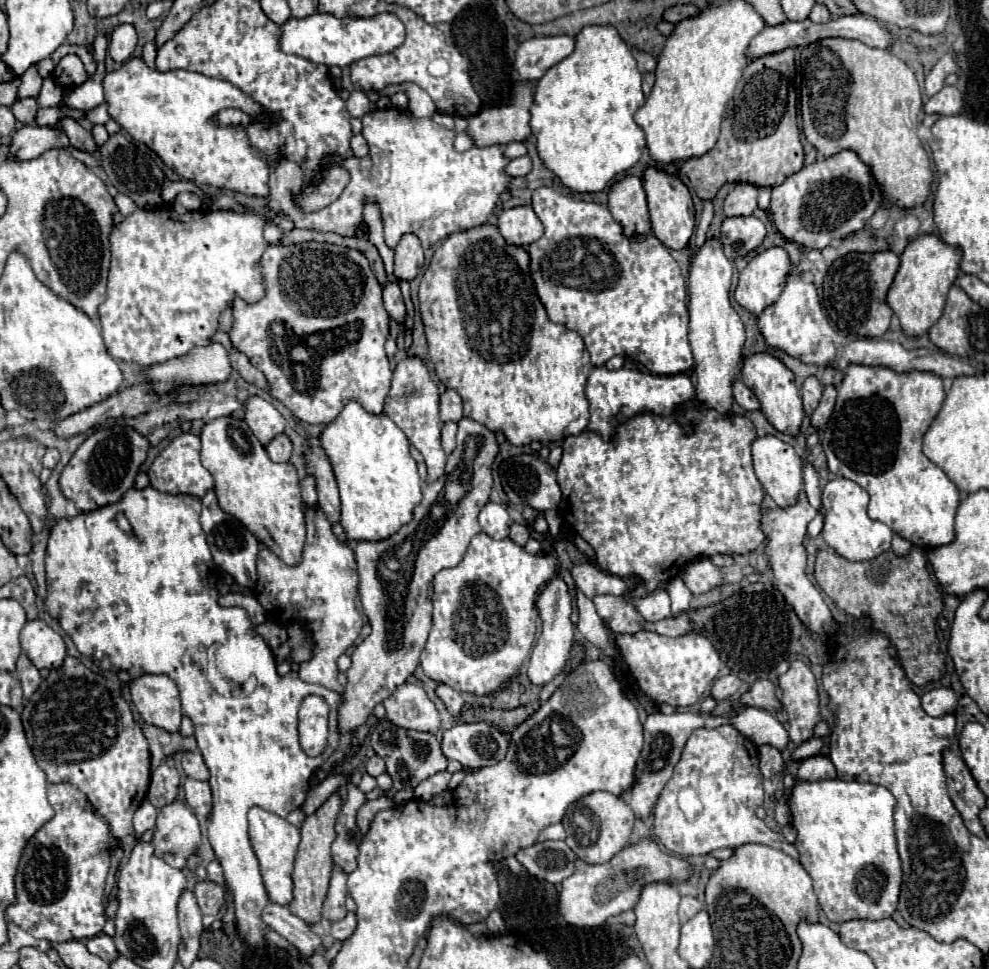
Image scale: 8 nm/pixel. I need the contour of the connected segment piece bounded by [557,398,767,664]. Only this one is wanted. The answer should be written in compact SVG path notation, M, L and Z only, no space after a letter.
M691 398L691 400L683 402L677 408L677 418L675 416L659 416L659 414L653 414L653 412L635 414L627 422L619 424L615 428L615 432L611 434L609 440L603 440L601 434L593 432L593 430L585 430L585 432L581 432L577 436L565 438L565 442L563 442L563 458L561 458L561 464L557 468L557 482L559 482L559 488L563 492L565 502L571 508L573 518L575 518L575 530L579 532L579 536L583 540L587 540L593 546L593 550L595 550L595 562L597 562L597 566L601 570L605 570L609 574L615 574L615 576L621 576L621 578L629 578L629 580L635 582L631 586L631 590L627 590L623 596L599 595L599 598L592 599L595 608L597 608L599 618L607 624L607 628L611 632L609 636L611 636L611 642L613 642L613 648L615 648L615 658L621 664L623 664L623 658L619 654L617 642L615 642L617 636L621 636L621 634L637 634L637 632L643 630L643 624L645 624L645 618L641 618L639 610L635 606L631 606L629 598L631 600L641 600L641 598L653 594L653 590L667 590L669 580L675 578L675 576L679 576L679 572L683 570L683 566L689 564L695 558L709 558L709 556L715 556L715 554L729 554L729 556L751 554L757 546L761 546L767 540L765 532L761 530L765 492L763 492L763 488L761 488L761 484L759 484L759 480L757 480L757 476L753 472L753 460L751 460L751 444L755 442L755 438L757 438L755 426L753 426L753 422L747 416L721 414L717 410L705 408L703 404L699 404L697 398Z

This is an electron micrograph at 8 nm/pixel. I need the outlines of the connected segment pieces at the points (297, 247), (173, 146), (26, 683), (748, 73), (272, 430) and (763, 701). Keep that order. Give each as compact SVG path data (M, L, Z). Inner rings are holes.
M303 242L291 246L271 246L261 258L261 272L267 280L267 296L257 304L235 300L235 320L229 338L231 344L265 374L271 386L271 396L287 406L299 420L309 424L333 422L333 418L337 418L351 400L361 402L361 406L373 414L381 414L391 382L391 366L383 348L389 334L389 314L383 308L381 286L369 268L367 258L359 250L335 244Z
M131 58L119 70L113 70L105 76L103 88L105 88L105 100L109 104L109 116L123 130L127 130L131 134L131 138L135 138L137 142L143 142L147 148L151 148L165 162L165 166L171 168L181 178L191 180L197 186L209 184L215 188L241 192L245 196L269 196L271 166L269 166L269 160L263 158L263 154L251 144L251 140L247 136L247 126L243 126L243 124L221 126L213 118L225 108L243 110L255 122L275 124L275 122L279 122L279 116L265 112L265 108L259 102L255 102L251 96L247 96L235 84L231 84L227 80L209 78L209 76L203 76L197 72L189 72L189 70L159 72L159 70L151 70L141 58Z
M21 654L19 660L17 660L17 670L15 670L15 674L17 674L17 678L19 678L21 686L23 686L23 696L29 700L29 698L33 696L33 692L35 692L35 690L41 686L41 682L43 682L39 670L33 666L33 662L31 662L25 654Z
M783 50L781 54L771 54L765 58L757 58L743 70L741 80L737 82L735 94L727 104L725 118L721 124L721 136L705 158L693 158L693 162L685 162L681 166L681 176L687 176L691 188L701 200L713 200L719 188L727 182L749 182L755 186L769 186L775 188L785 182L791 174L803 168L803 146L799 140L797 128L797 106L795 106L795 92L793 92L793 70L795 70L795 52Z
M249 396L245 404L245 422L263 446L285 432L285 418L275 410L273 404L259 396Z
M757 680L747 694L741 696L741 704L743 706L755 706L755 708L763 708L769 712L777 712L781 708L777 696L775 696L775 688L769 680Z

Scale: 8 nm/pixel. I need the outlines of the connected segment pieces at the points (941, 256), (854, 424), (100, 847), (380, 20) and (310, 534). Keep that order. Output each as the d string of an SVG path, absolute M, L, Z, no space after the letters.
M935 234L919 236L901 254L901 266L887 294L887 304L897 314L901 330L907 338L917 338L929 332L929 328L941 318L945 298L959 274L961 252L955 246L945 244Z
M853 364L847 368L847 376L843 378L843 384L837 390L835 410L823 432L823 450L827 454L829 470L835 476L843 476L847 480L857 482L869 492L869 518L887 524L897 536L909 540L913 546L919 546L925 552L951 544L955 540L953 520L961 502L957 486L921 450L923 436L929 430L931 422L937 418L943 400L943 382L935 374L895 374L889 368Z
M51 784L47 790L49 804L55 810L55 816L41 826L27 842L19 868L15 874L15 904L7 908L7 918L33 934L35 938L45 938L49 942L65 940L85 940L103 930L107 920L105 916L105 878L109 872L109 848L111 848L111 830L109 824L97 816L97 812L87 802L87 796L71 784Z
M315 12L309 18L289 18L281 28L279 44L287 54L299 54L311 62L325 66L347 66L359 58L393 52L405 40L405 28L395 14L381 14L369 20L363 18L335 18L331 14Z
M303 504L303 512L305 512L305 520L307 520L307 542L303 548L301 562L297 566L287 566L277 554L273 554L271 548L261 546L259 556L257 556L255 598L267 610L265 612L267 618L275 620L277 624L285 624L285 626L291 622L299 622L311 634L311 642L313 642L311 660L307 660L299 666L299 678L303 682L321 684L329 690L335 690L337 694L343 694L343 686L337 680L339 670L337 670L335 662L357 640L357 636L363 628L363 618L357 608L357 582L359 580L357 580L357 564L355 564L355 554L353 554L355 542L341 542L333 532L331 520L319 506L313 508L309 504Z

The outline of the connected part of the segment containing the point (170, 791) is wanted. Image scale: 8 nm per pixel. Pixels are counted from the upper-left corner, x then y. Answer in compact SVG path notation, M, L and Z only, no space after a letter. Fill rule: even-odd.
M161 762L151 774L147 800L155 808L161 808L173 802L177 798L177 792L179 792L179 774L175 772L175 768L169 768L167 762Z

